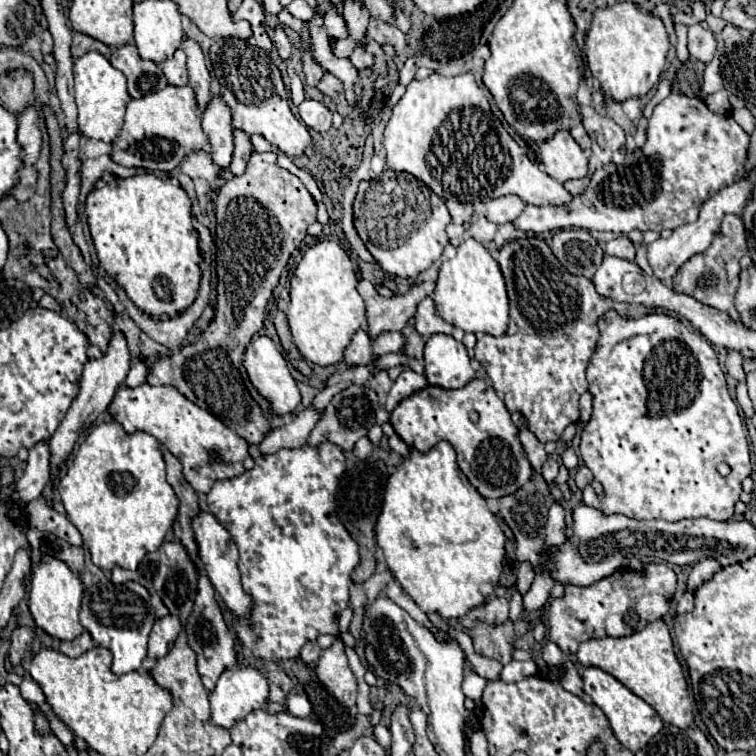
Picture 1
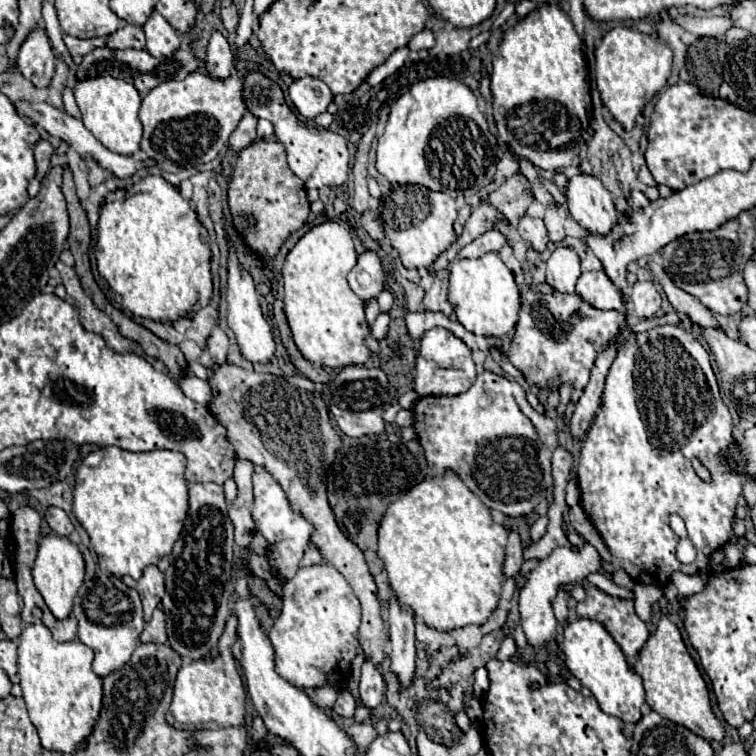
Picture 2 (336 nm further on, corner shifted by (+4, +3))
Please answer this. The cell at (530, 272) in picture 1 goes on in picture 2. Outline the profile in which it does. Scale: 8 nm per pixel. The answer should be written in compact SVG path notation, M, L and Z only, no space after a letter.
M546 282L522 288L520 300L522 306L514 338L502 354L538 388L570 384L576 390L584 390L600 350L626 328L626 316L616 310L598 310L576 292L560 294Z

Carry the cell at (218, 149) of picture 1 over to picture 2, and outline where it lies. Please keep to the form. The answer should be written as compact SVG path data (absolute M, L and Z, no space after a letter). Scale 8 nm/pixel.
M214 32L206 54L206 72L212 78L228 78L234 70L234 54L222 32Z

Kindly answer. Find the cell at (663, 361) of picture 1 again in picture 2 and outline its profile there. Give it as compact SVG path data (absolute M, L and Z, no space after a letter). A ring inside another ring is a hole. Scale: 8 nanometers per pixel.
M672 324L656 326L644 334L636 334L634 340L636 342L626 342L632 344L626 352L624 348L618 348L616 360L608 370L602 406L598 408L582 444L578 486L584 512L604 536L604 542L614 558L610 564L604 562L602 570L612 572L616 568L624 568L636 582L664 588L674 570L696 574L706 566L710 554L728 542L732 536L734 510L738 496L742 494L746 474L722 464L722 458L728 458L730 448L736 444L736 438L732 436L732 416L720 398L718 382L706 348L690 332ZM692 460L700 460L710 470L710 484L696 476ZM674 512L686 522L688 538L698 552L692 564L682 564L676 560L678 536L668 526L668 518Z

